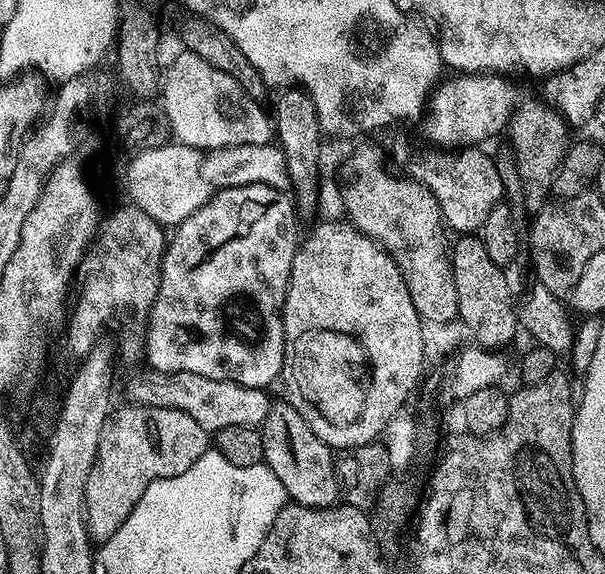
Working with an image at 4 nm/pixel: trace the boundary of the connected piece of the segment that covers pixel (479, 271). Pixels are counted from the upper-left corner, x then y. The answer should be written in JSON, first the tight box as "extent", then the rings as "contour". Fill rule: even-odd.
{"extent":[450,236,518,351],"contour":[[[460,236],[455,239],[451,243],[450,246],[450,257],[452,259],[452,271],[454,272],[454,288],[458,288],[458,318],[462,323],[464,321],[464,326],[466,329],[472,333],[471,341],[475,343],[475,345],[483,346],[486,350],[494,350],[499,351],[500,346],[504,346],[508,341],[511,340],[512,337],[515,336],[516,330],[518,331],[518,310],[514,305],[514,298],[512,302],[512,290],[508,287],[508,278],[506,275],[505,267],[499,266],[498,264],[494,264],[494,260],[490,260],[490,255],[486,252],[486,244],[480,239],[478,236]]]}

